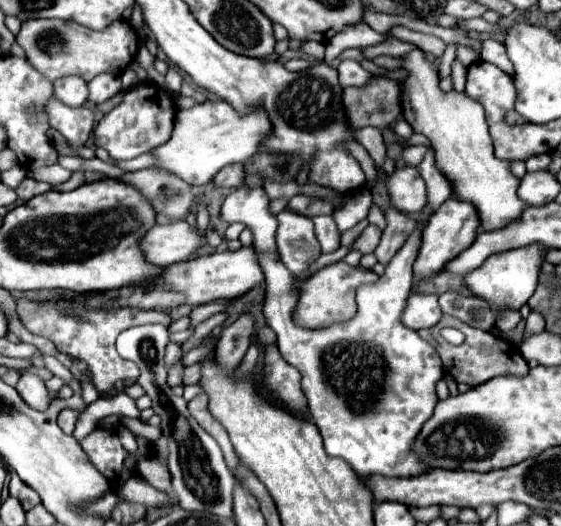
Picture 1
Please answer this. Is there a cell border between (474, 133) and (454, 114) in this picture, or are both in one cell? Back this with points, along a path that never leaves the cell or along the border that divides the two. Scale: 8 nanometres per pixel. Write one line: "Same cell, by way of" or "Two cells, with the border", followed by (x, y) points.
Same cell, by way of (466, 124)

